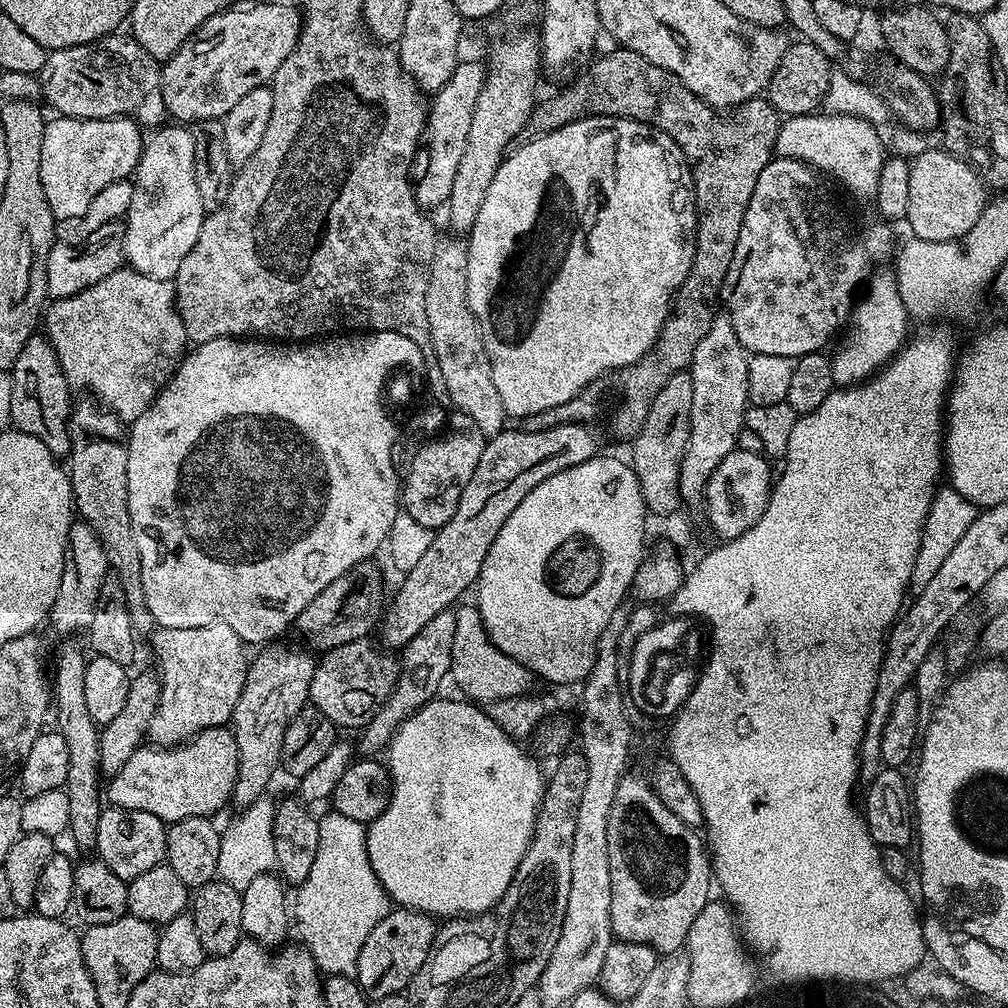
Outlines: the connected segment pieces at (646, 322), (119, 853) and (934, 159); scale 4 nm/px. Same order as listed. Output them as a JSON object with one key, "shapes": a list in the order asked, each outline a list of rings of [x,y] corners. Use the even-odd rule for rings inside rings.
{"shapes":[[[[583,116],[581,120],[570,122],[553,132],[546,132],[543,136],[536,137],[529,144],[519,145],[515,150],[509,151],[504,160],[498,166],[498,174],[494,174],[494,182],[490,182],[490,190],[486,190],[486,199],[482,202],[482,210],[478,210],[478,218],[474,222],[472,231],[467,237],[468,245],[468,269],[466,270],[466,298],[470,310],[480,327],[482,342],[486,346],[486,354],[490,358],[490,370],[494,378],[494,386],[498,386],[498,398],[502,398],[502,406],[509,417],[523,418],[530,414],[538,414],[550,410],[554,406],[562,406],[570,402],[575,396],[580,395],[585,388],[618,368],[625,368],[634,362],[638,362],[654,346],[662,326],[666,322],[668,313],[672,310],[672,300],[680,288],[680,283],[688,276],[692,268],[692,255],[696,253],[696,201],[692,191],[692,170],[688,160],[682,154],[682,150],[664,132],[659,132],[651,124],[643,124],[632,120],[629,116]]],[[[105,807],[98,818],[98,838],[95,855],[118,878],[125,882],[138,878],[138,874],[146,874],[146,870],[154,870],[154,866],[165,863],[166,838],[168,830],[163,820],[154,814],[146,814],[146,810],[126,810],[125,808]]],[[[929,146],[922,154],[911,157],[910,160],[910,210],[906,221],[907,227],[912,227],[911,235],[918,240],[930,242],[946,242],[961,240],[978,222],[984,205],[990,199],[989,189],[984,183],[984,177],[968,163],[967,159],[953,156],[951,152],[940,146]]]]}

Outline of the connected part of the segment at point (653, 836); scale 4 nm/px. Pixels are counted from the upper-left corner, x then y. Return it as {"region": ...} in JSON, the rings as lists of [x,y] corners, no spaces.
{"region":[[[625,774],[620,779],[618,794],[614,794],[614,806],[610,806],[610,822],[606,826],[606,842],[610,850],[610,922],[612,923],[612,935],[616,940],[625,940],[635,944],[650,944],[657,954],[676,954],[683,949],[686,938],[690,934],[690,926],[694,926],[694,918],[698,918],[698,914],[702,914],[702,910],[710,902],[708,891],[714,888],[710,856],[706,851],[706,844],[701,833],[697,829],[685,826],[682,818],[670,814],[670,810],[666,810],[660,796],[653,790],[651,783],[645,777],[643,780],[640,776],[632,775]]]}

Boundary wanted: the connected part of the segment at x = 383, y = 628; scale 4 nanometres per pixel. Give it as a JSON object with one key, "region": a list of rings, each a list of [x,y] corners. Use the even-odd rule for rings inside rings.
{"region":[[[578,423],[555,424],[553,428],[537,432],[505,430],[485,443],[482,458],[478,458],[478,470],[474,470],[474,478],[466,482],[458,510],[454,510],[454,518],[450,518],[450,522],[446,522],[433,535],[430,547],[414,565],[414,570],[403,573],[401,580],[404,581],[396,597],[389,602],[384,621],[381,624],[379,621],[379,643],[385,649],[403,649],[410,638],[414,638],[414,634],[418,634],[418,630],[430,622],[430,618],[447,611],[467,588],[469,591],[475,585],[480,577],[482,562],[498,530],[502,530],[502,522],[506,522],[518,502],[522,502],[522,498],[526,498],[534,486],[597,455],[596,436],[588,428],[591,427]]]}

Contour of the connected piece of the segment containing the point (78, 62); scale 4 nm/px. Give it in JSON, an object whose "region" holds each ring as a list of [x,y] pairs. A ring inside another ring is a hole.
{"region":[[[111,34],[94,42],[76,47],[51,51],[40,73],[43,99],[59,115],[81,120],[108,120],[110,117],[127,116],[138,124],[149,128],[159,125],[167,115],[164,95],[162,94],[161,74],[163,69],[155,56],[142,49],[131,36]]]}

